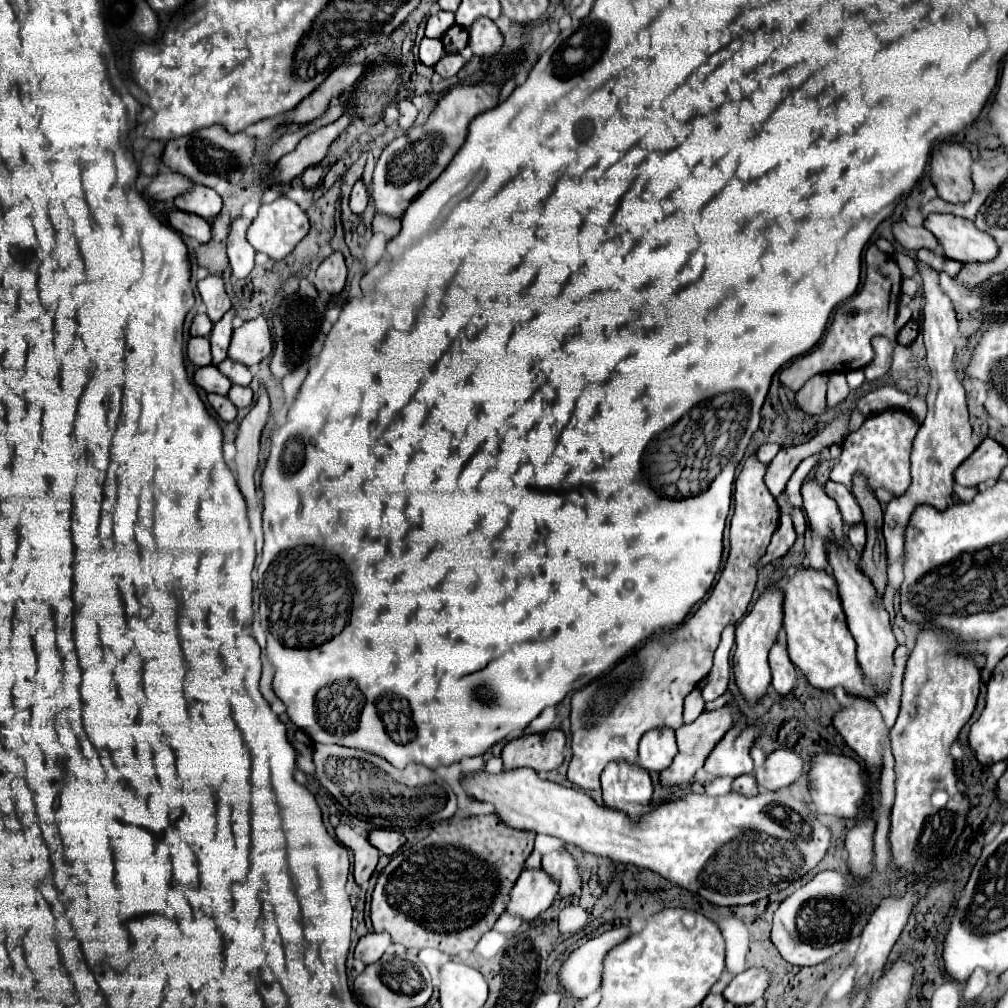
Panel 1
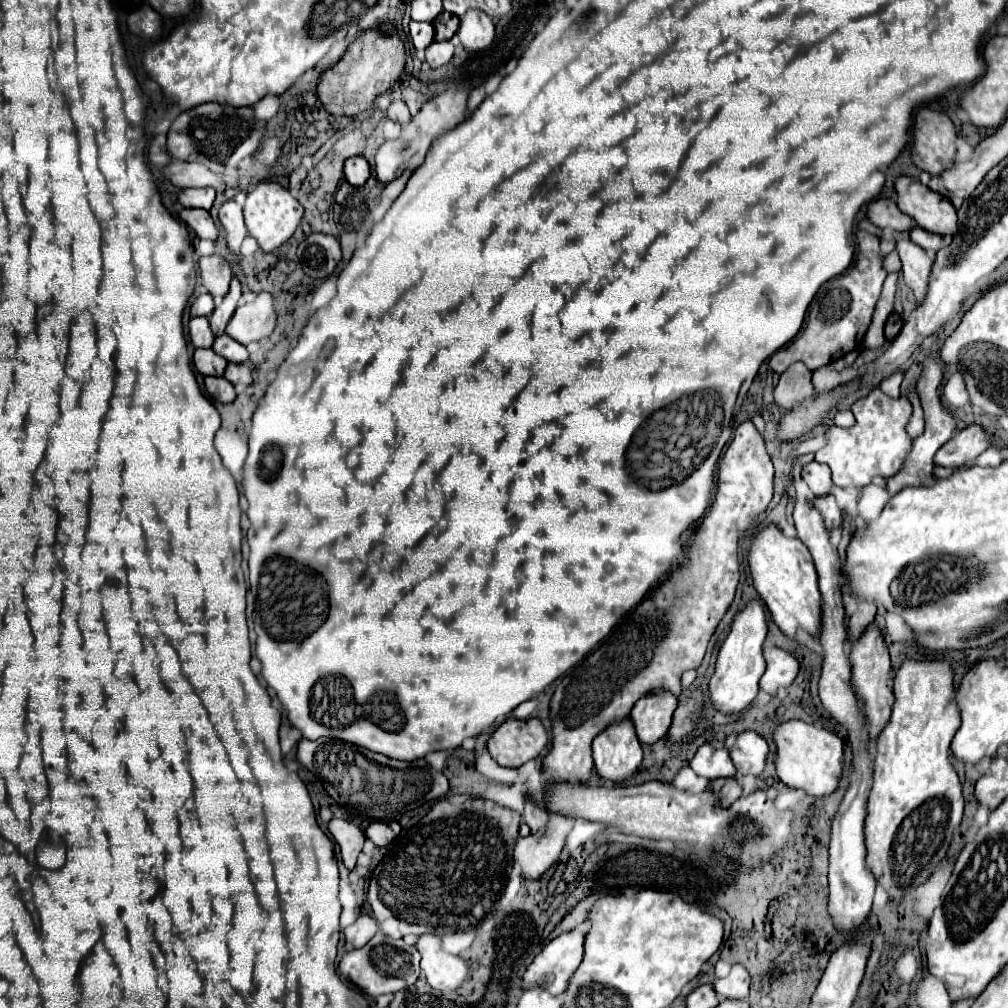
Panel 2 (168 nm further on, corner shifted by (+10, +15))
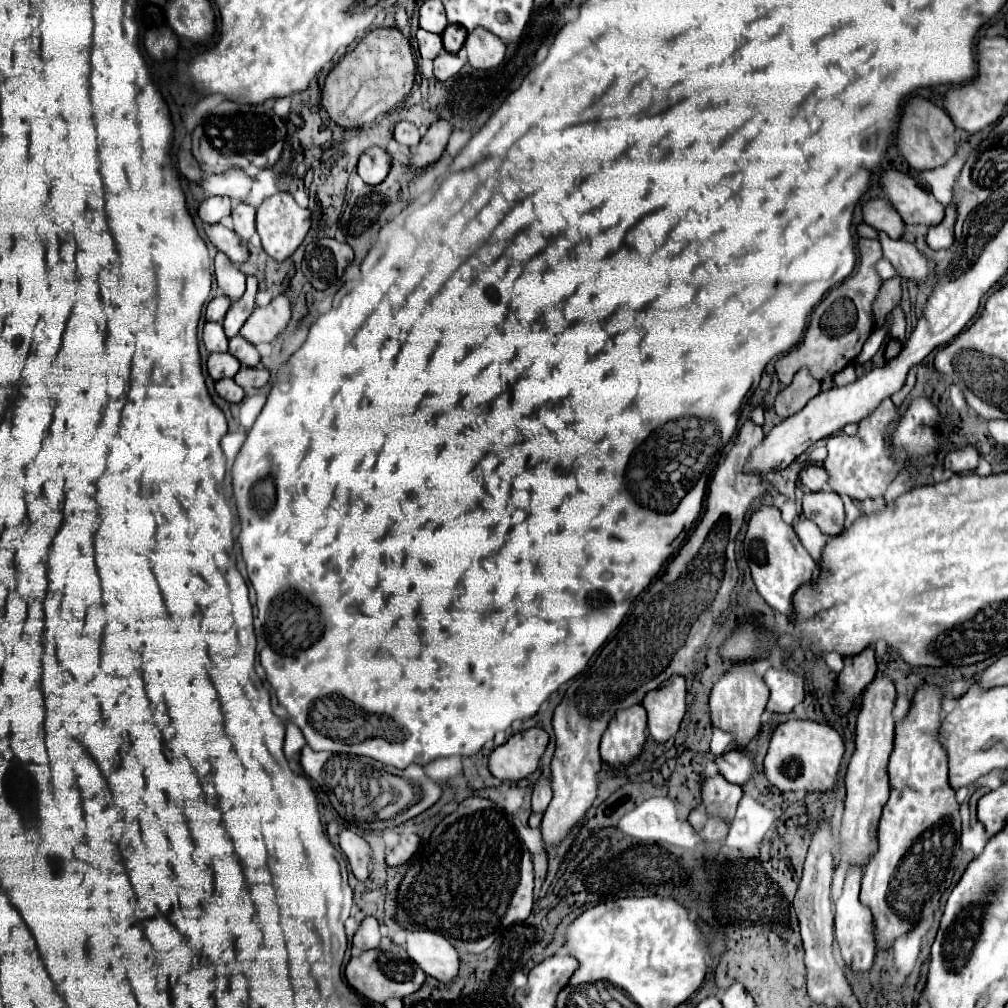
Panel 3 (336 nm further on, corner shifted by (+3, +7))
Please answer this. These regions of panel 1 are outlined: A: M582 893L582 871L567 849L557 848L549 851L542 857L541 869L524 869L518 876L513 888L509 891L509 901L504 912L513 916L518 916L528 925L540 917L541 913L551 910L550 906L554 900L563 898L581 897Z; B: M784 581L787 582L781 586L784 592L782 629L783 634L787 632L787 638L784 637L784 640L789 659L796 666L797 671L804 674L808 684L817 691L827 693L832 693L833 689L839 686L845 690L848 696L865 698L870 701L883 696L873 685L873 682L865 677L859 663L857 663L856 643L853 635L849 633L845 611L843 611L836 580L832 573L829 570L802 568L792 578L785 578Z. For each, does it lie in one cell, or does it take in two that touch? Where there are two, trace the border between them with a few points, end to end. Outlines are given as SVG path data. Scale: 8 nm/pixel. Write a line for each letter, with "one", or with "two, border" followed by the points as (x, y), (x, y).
A: two, border (541, 869), (557, 882), (556, 898)
B: one

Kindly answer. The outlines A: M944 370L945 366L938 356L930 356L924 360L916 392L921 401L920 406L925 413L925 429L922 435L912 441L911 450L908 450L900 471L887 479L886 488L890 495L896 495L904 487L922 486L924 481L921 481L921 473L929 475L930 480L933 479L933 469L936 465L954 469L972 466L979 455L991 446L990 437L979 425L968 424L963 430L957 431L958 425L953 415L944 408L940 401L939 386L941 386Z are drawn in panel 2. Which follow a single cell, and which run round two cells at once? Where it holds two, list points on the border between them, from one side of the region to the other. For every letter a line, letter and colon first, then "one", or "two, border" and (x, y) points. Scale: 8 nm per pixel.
A: two, border (957, 431), (933, 455), (933, 463), (935, 465)

